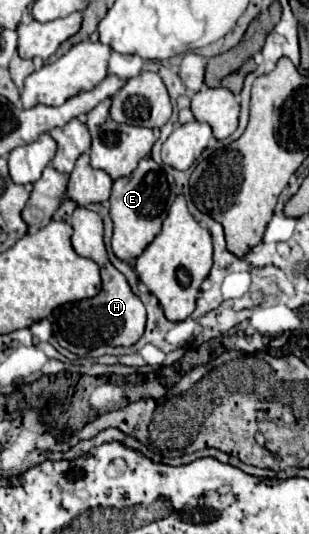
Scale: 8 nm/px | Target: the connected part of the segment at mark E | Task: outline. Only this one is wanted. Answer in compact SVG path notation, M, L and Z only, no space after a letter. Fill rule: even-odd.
M150 156L142 158L138 168L128 178L124 176L114 180L112 196L110 196L110 218L114 222L112 250L120 260L132 264L144 252L144 248L156 238L168 214L170 196L172 192L166 174Z

